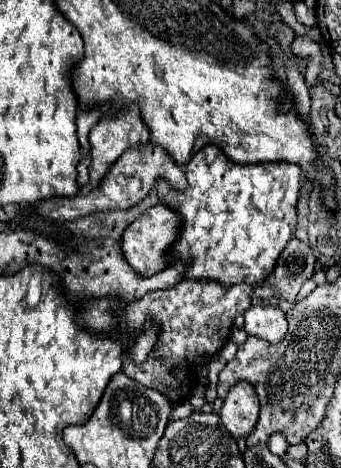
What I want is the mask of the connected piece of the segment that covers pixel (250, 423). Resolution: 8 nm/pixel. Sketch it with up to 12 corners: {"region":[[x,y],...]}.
{"region":[[246,381],[228,391],[220,421],[234,439],[252,433],[258,397]]}

